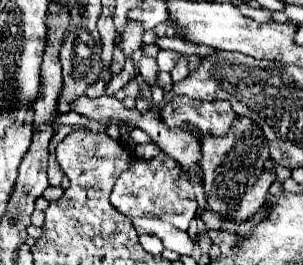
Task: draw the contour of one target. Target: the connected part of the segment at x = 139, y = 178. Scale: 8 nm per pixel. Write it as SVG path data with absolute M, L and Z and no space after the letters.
M159 153L153 159L141 159L141 157L135 155L133 167L129 167L129 171L123 171L121 177L117 179L117 183L111 191L111 203L113 203L113 207L117 207L119 213L123 213L127 217L143 217L143 215L153 213L153 215L173 223L179 231L187 231L191 219L197 215L197 199L195 199L195 191L193 191L193 185L189 181L189 175L181 169L181 165L175 159L171 159L165 153Z

